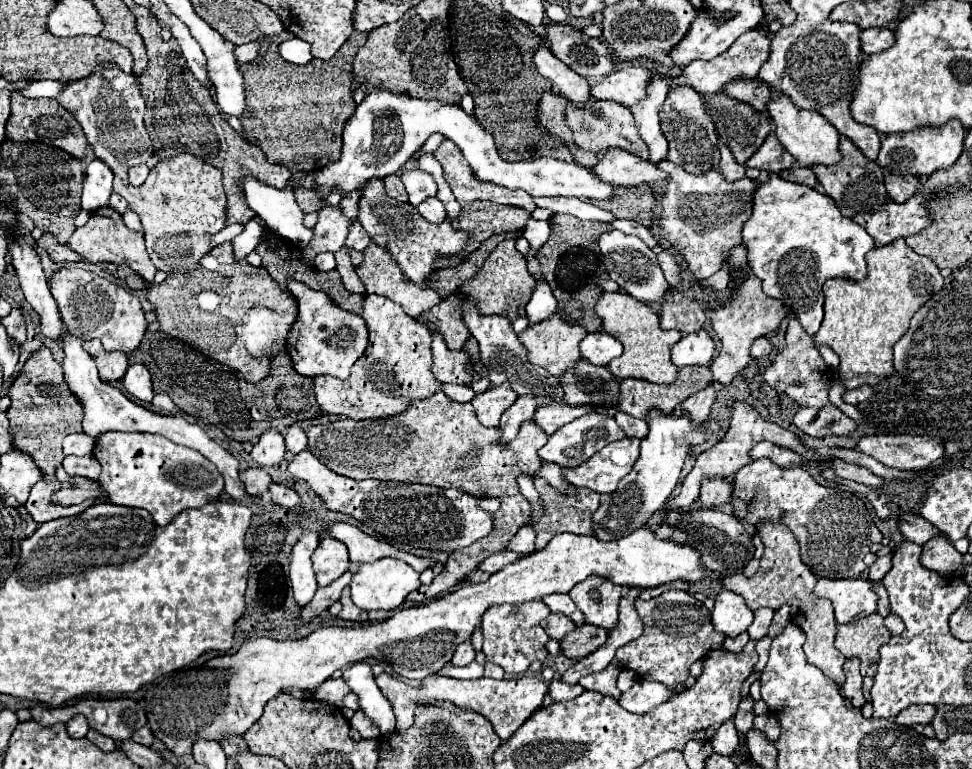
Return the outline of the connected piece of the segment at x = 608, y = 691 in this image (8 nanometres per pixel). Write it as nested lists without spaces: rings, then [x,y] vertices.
[[[614,659],[604,671],[584,675],[578,683],[580,683],[584,689],[598,691],[598,693],[604,693],[604,695],[612,695],[614,699],[618,699],[618,697],[620,697],[620,689],[616,687],[616,677],[618,677],[620,671],[622,671],[622,665],[620,665],[618,659]]]

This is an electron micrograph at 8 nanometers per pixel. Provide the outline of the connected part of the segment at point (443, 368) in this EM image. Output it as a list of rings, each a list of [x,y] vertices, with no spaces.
[[[434,333],[432,337],[434,337],[434,341],[432,341],[432,353],[434,353],[432,373],[436,375],[438,381],[468,385],[468,383],[472,383],[472,379],[478,379],[478,375],[472,375],[466,371],[468,355],[464,351],[450,351],[444,345],[442,335],[438,335],[438,333]]]

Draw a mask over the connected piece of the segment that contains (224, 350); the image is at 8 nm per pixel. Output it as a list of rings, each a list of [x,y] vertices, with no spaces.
[[[232,243],[208,251],[196,269],[170,275],[160,285],[152,283],[148,287],[148,301],[154,307],[160,331],[206,353],[210,359],[240,371],[248,383],[258,383],[268,375],[270,359],[268,355],[252,357],[238,339],[236,325],[242,321],[244,313],[254,307],[270,309],[280,317],[286,331],[298,315],[296,299],[284,293],[262,267],[250,267],[246,261],[236,261],[232,255]]]

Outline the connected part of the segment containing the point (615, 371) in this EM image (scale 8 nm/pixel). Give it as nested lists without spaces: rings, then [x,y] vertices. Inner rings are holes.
[[[604,291],[596,303],[596,315],[602,319],[602,329],[624,345],[624,353],[608,363],[608,369],[616,379],[634,377],[634,379],[644,379],[650,383],[666,383],[666,385],[676,379],[678,367],[670,361],[670,349],[682,337],[682,333],[674,329],[672,331],[660,329],[658,323],[660,317],[654,309],[650,309],[646,303],[640,303],[626,293]]]

